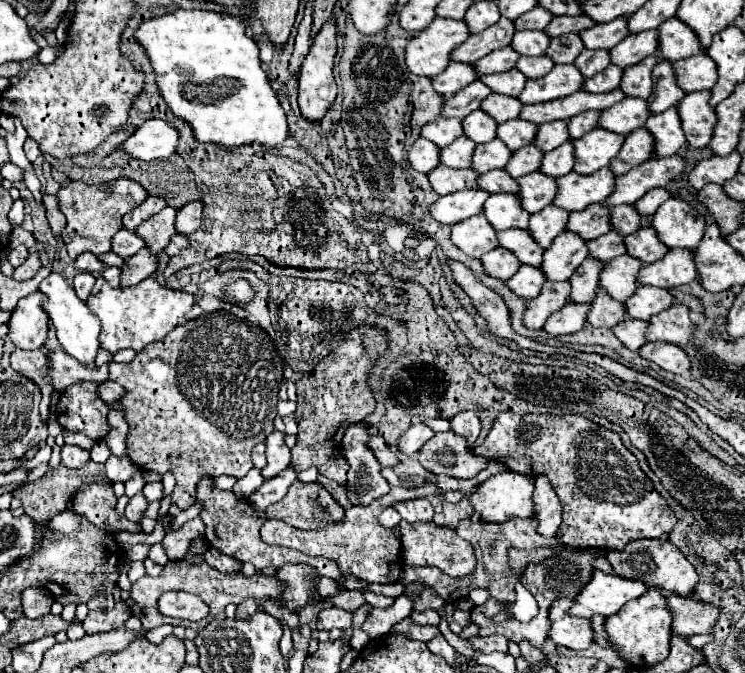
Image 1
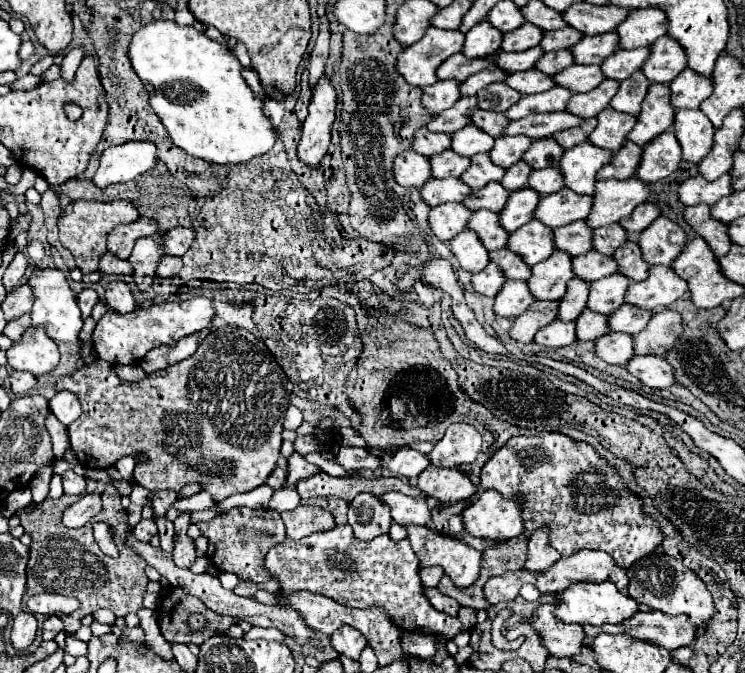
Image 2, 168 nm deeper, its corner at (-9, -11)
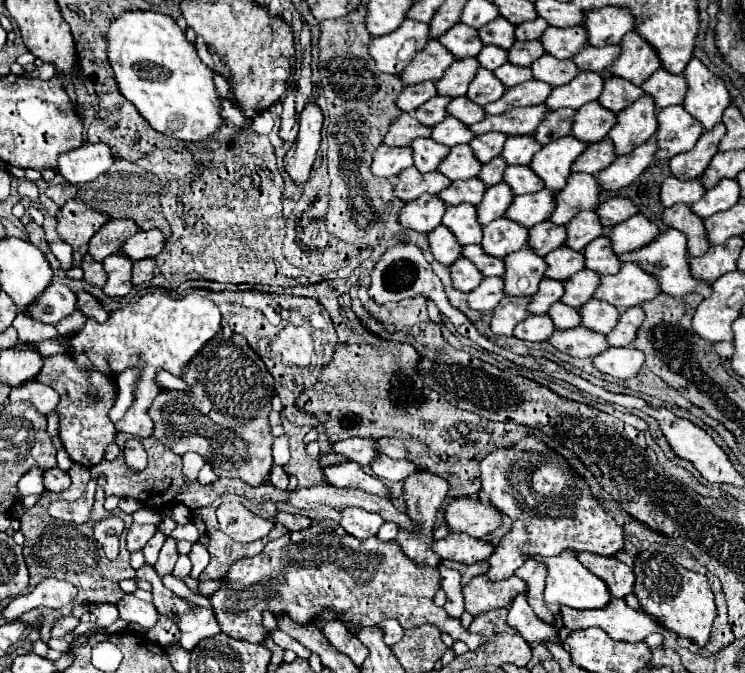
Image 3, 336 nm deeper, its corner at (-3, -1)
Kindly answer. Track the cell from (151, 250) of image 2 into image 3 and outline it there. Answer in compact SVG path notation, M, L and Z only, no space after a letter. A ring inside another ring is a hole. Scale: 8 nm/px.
M115 253L115 255L109 255L105 257L103 261L105 269L107 269L107 283L105 283L105 293L107 295L127 295L131 289L133 289L133 283L131 283L131 275L133 275L133 261L123 255L123 253Z

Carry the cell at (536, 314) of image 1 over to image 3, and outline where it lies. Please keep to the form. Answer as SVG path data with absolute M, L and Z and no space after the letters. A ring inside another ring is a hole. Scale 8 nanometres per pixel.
M505 297L505 301L501 301L501 305L497 305L497 309L493 309L493 317L491 317L491 331L495 335L513 335L513 329L517 327L517 323L521 323L529 311L531 297Z

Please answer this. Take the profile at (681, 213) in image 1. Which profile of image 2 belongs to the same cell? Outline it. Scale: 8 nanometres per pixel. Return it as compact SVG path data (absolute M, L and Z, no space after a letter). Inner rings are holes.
M657 217L645 231L641 231L639 247L649 265L671 265L681 253L681 227L667 217Z

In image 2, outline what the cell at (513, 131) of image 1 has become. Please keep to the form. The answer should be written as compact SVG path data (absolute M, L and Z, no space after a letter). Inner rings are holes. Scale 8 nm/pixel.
M517 135L517 137L499 137L495 139L495 147L489 151L489 157L493 163L497 163L499 167L511 167L513 163L517 163L525 149L531 145L533 141L527 139L525 135Z

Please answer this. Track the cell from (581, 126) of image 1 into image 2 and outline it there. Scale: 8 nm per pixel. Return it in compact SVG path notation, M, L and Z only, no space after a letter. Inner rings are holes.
M585 119L579 127L571 127L567 131L559 131L559 135L553 135L557 139L557 143L563 147L563 149L571 149L583 141L587 141L589 133L595 129L597 125L597 119Z

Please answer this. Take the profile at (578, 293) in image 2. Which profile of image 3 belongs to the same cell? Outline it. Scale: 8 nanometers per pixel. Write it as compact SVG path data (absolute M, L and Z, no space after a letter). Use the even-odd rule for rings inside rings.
M545 277L545 281L541 281L541 289L533 295L533 301L529 305L529 313L547 315L551 305L557 303L563 297L563 293L565 293L563 281L555 281L555 279Z

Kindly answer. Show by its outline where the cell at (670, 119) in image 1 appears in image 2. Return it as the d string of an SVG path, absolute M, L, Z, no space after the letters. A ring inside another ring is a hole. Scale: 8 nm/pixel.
M665 131L643 149L643 159L639 161L635 175L643 183L655 183L671 175L679 167L679 163L681 163L679 141L675 139L673 131Z

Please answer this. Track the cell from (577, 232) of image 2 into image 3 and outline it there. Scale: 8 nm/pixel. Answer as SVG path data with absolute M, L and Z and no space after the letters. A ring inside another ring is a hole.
M543 221L529 229L529 247L537 249L543 257L557 247L563 247L567 241L567 229L563 225L555 225L551 221Z

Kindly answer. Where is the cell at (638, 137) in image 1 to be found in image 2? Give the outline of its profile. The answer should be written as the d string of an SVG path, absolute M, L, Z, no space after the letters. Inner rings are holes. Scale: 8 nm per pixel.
M627 141L617 155L613 153L611 163L607 163L607 167L603 167L603 171L599 171L599 179L629 179L633 177L639 161L641 161L641 153L643 149L631 141Z

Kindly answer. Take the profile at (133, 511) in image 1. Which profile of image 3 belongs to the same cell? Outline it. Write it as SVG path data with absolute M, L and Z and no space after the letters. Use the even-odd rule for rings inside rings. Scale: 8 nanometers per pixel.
M133 523L127 531L127 549L135 551L135 549L143 549L145 543L155 535L155 525L139 525Z

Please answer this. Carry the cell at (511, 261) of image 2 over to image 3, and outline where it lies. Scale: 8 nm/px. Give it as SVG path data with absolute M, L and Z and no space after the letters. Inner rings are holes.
M465 245L465 257L469 257L485 277L491 275L505 275L505 259L487 255L481 245Z

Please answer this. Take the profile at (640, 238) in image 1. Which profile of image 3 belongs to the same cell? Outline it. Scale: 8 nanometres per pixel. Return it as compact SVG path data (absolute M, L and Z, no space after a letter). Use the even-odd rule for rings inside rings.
M597 237L597 241L589 243L583 251L585 251L585 265L601 275L607 275L607 273L615 275L623 265L623 261L613 251L609 237Z

